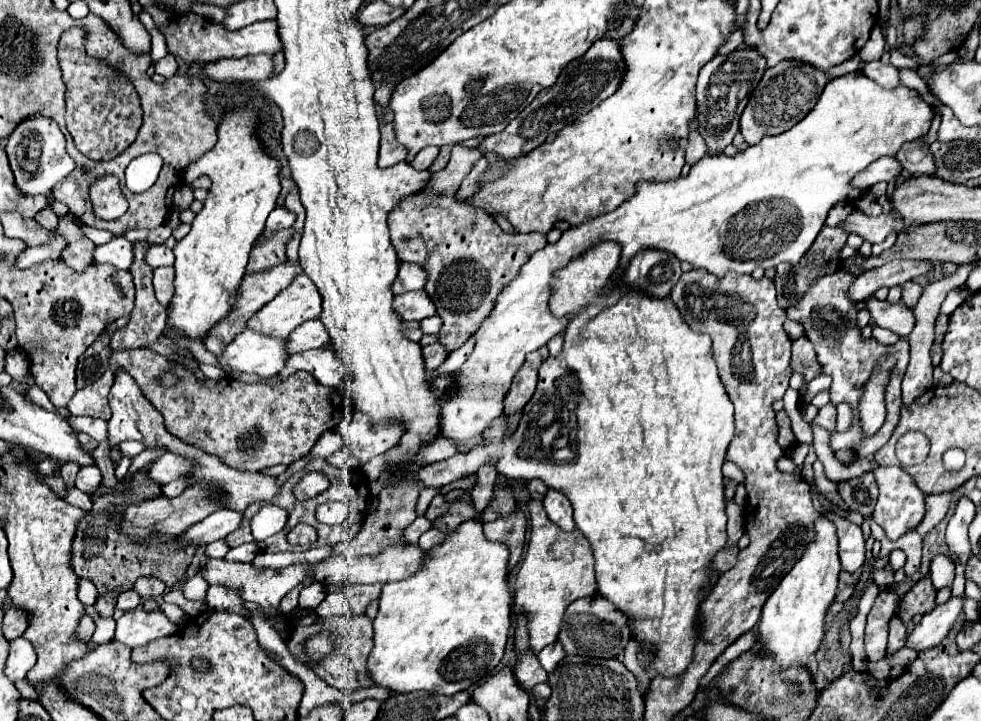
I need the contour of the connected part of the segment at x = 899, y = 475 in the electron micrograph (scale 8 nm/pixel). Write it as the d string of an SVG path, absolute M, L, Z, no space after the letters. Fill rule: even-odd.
M889 466L889 468L875 468L873 470L877 486L879 486L879 500L877 500L873 512L873 520L883 526L887 532L889 540L897 540L901 534L907 530L913 530L919 526L923 514L925 514L925 504L923 504L923 492L915 486L913 478L899 466Z

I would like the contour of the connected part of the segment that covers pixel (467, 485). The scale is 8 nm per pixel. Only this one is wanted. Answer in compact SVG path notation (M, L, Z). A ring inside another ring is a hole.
M466 477L466 478L456 480L454 482L452 482L451 484L448 484L447 486L444 486L440 490L440 493L446 494L449 491L454 490L454 489L461 489L464 491L467 491L467 490L470 491L475 487L475 485L476 485L476 482L471 477Z

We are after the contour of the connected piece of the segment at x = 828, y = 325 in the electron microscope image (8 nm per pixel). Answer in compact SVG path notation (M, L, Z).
M837 270L829 276L819 278L809 292L805 294L805 298L797 304L787 308L787 318L789 320L797 320L803 324L805 328L805 336L813 342L819 364L823 374L829 374L833 378L831 382L831 404L839 404L839 402L847 402L853 406L853 410L857 412L859 406L859 398L863 394L863 388L867 384L867 380L871 378L877 362L885 356L893 356L896 360L896 366L889 372L889 384L885 388L885 408L887 408L887 418L881 426L881 430L877 430L877 434L873 434L873 438L861 438L861 422L853 422L853 428L849 428L849 432L845 432L843 436L831 436L831 448L837 452L841 448L857 448L859 456L873 456L873 452L877 452L881 446L885 446L885 442L891 438L897 422L899 422L899 410L901 410L901 380L905 376L907 364L909 364L910 346L906 339L899 339L897 343L891 346L883 346L879 344L875 338L863 340L861 338L861 328L857 324L857 304L853 304L853 300L849 298L849 286L853 284L855 276L847 270Z

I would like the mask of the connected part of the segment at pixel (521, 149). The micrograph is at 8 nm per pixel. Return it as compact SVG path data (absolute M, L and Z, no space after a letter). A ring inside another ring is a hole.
M597 40L581 58L575 58L561 70L557 82L537 94L537 98L531 102L529 108L525 108L513 122L507 124L507 128L499 134L491 134L483 138L479 144L481 152L497 152L501 158L521 158L523 154L529 154L537 146L545 142L545 138L551 132L559 132L569 122L575 122L579 116L593 110L599 102L603 102L607 96L611 96L625 72L625 64L621 60L621 52L617 46L617 40Z

